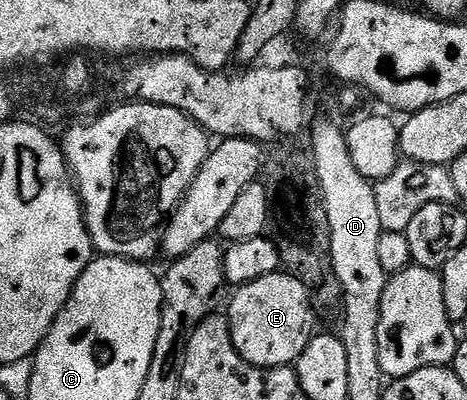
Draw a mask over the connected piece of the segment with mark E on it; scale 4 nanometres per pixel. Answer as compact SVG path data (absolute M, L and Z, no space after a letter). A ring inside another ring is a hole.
M283 270L238 285L234 292L235 297L225 309L225 315L237 354L241 354L241 358L245 358L245 362L255 368L285 368L294 365L317 332L313 292Z

